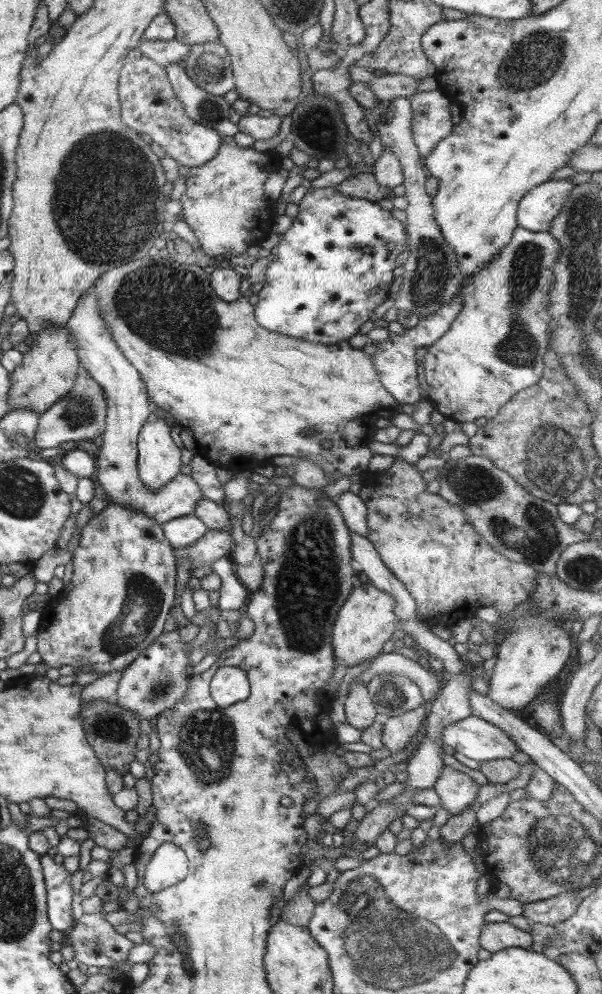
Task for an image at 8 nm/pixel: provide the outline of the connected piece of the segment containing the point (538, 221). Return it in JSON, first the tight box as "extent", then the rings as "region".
{"extent":[516,180,573,233],"region":[[[549,180],[531,188],[519,200],[516,224],[533,233],[549,231],[551,221],[559,215],[569,191],[573,190],[569,180]]]}

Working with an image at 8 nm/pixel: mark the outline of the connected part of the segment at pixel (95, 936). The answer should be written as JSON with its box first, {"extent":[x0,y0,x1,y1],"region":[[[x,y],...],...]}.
{"extent":[67,911,135,968],"region":[[[103,911],[83,913],[67,932],[67,938],[73,949],[72,959],[97,968],[125,961],[128,950],[135,945],[105,923]]]}

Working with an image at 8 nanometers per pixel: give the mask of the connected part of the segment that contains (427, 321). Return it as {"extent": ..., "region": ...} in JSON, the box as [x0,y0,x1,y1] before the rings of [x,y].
{"extent":[371,287,463,404],"region":[[[463,287],[453,295],[453,299],[445,306],[431,315],[418,319],[418,323],[409,329],[406,329],[401,335],[390,335],[383,342],[375,342],[376,349],[371,355],[379,382],[384,389],[398,402],[403,404],[415,404],[420,400],[421,392],[419,379],[416,371],[418,367],[415,364],[415,350],[421,347],[428,347],[435,342],[448,328],[453,319],[461,310],[461,291]]]}

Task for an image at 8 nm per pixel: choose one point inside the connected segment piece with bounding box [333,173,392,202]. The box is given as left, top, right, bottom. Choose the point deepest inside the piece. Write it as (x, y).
(362, 186)

